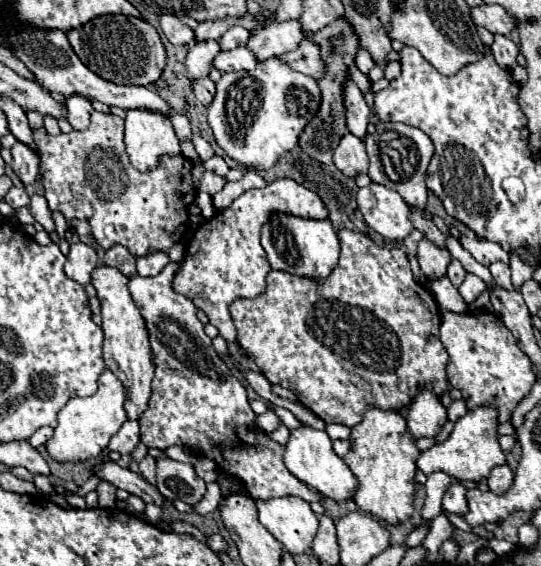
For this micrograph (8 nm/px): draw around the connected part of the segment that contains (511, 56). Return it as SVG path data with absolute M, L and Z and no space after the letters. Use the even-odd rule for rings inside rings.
M495 35L495 43L491 45L493 57L497 61L499 67L511 71L517 65L517 55L519 55L519 47L505 35Z

